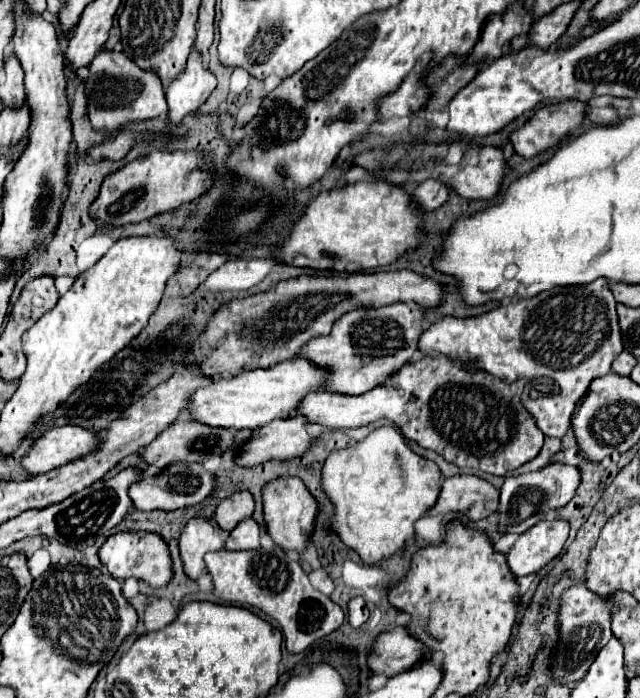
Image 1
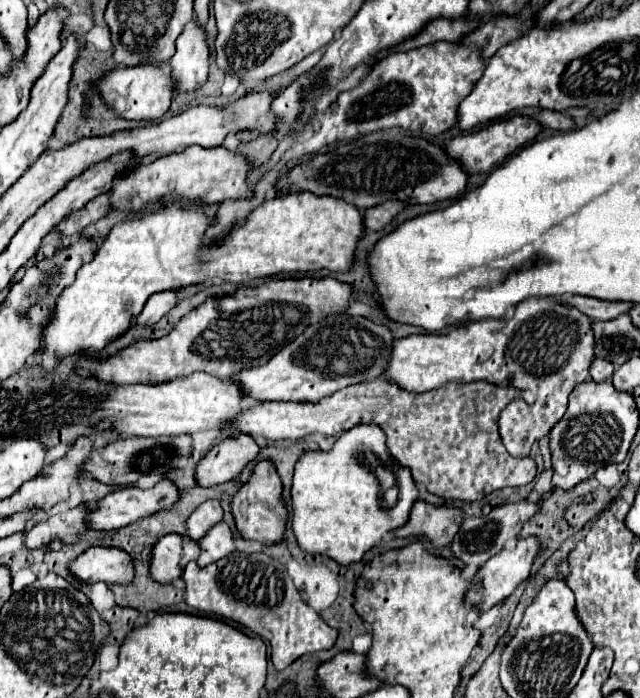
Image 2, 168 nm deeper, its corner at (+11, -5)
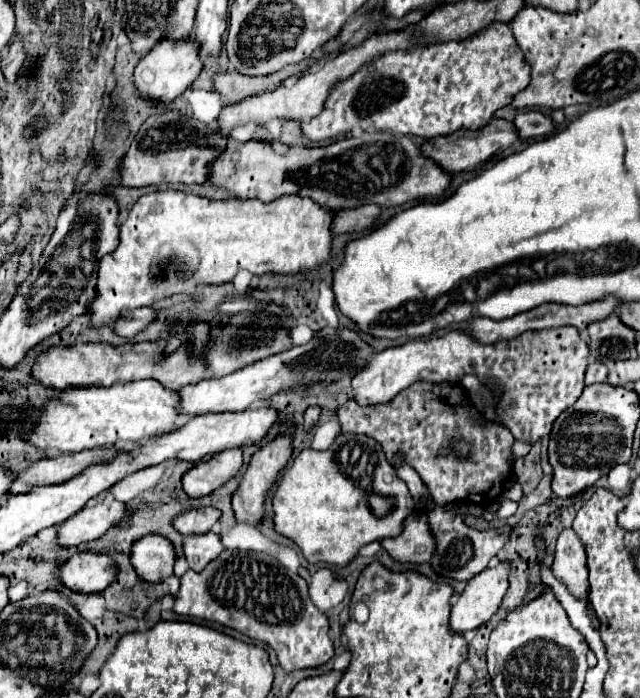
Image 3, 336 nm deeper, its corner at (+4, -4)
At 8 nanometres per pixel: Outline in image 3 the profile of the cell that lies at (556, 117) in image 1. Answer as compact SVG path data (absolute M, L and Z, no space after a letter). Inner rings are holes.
M491 119L485 127L479 131L471 129L459 129L447 137L433 137L423 145L423 155L431 157L443 171L447 173L457 173L457 171L473 171L477 165L491 161L499 149L507 149L517 141L517 131L511 121L505 119Z

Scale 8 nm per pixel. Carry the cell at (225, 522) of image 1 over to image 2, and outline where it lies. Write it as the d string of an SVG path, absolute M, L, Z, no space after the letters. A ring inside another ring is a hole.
M206 500L188 518L188 536L192 540L204 538L204 534L222 520L222 516L224 516L222 504L218 500Z

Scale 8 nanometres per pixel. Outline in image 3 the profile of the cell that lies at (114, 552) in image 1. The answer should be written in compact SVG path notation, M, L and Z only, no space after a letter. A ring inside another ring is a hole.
M75 553L57 569L57 579L75 593L101 593L115 579L115 565L109 555Z

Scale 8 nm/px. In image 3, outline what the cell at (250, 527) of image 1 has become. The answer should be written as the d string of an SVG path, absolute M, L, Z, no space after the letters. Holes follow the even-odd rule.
M203 533L203 535L189 535L183 539L183 555L193 571L203 571L205 565L215 559L223 551L221 537L215 533Z

